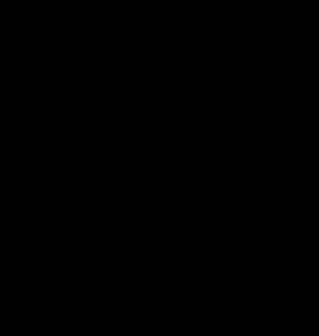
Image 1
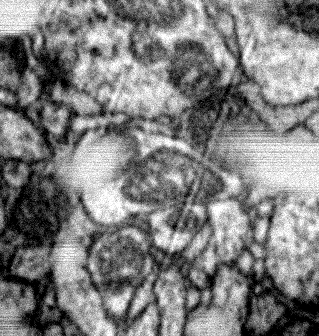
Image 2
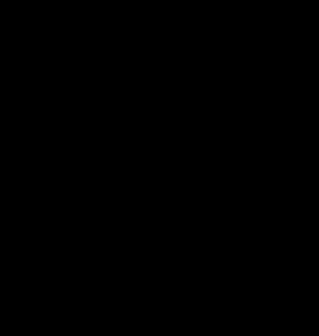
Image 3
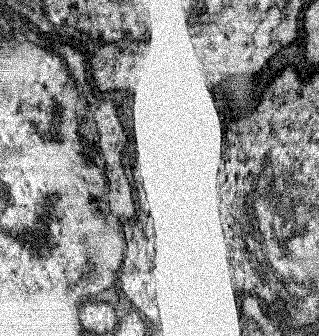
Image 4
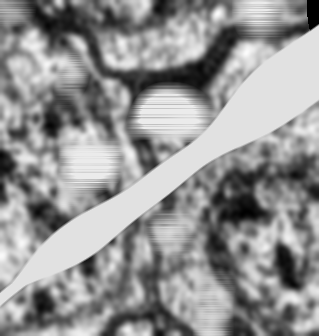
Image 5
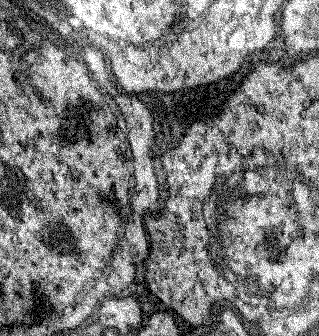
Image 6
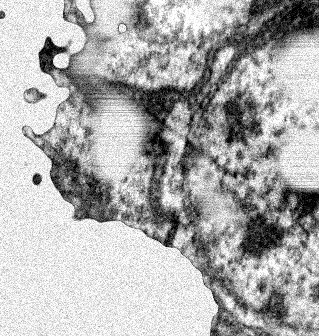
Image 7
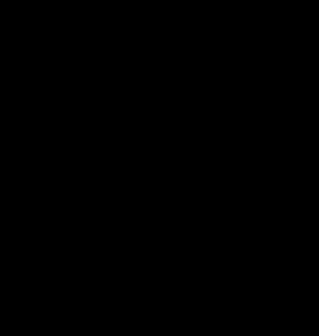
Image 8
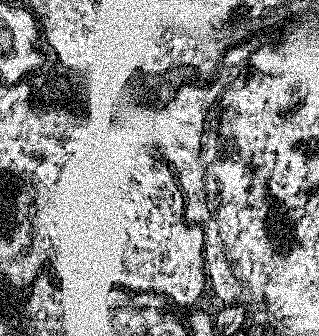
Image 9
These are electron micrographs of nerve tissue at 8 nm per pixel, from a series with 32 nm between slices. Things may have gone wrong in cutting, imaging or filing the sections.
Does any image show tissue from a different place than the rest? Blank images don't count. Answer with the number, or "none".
2

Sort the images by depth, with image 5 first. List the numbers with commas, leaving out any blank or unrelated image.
5, 6, 7, 4, 9

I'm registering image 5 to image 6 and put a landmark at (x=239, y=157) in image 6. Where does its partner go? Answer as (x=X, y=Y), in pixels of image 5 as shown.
(x=250, y=172)

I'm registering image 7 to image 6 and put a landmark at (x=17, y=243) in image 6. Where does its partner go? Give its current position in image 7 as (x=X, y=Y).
(x=301, y=243)

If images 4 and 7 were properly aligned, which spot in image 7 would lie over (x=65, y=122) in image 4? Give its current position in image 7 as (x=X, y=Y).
(x=222, y=119)

